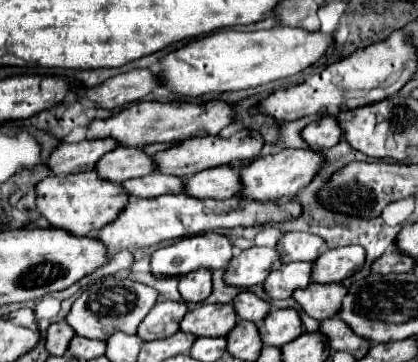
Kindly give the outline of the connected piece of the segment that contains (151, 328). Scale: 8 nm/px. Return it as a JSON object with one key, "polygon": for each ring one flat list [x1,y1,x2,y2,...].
{"polygon":[[157,301,155,307,149,311,149,315,141,321,141,327,137,329,137,335,143,341,165,339,165,337,179,331,179,321,185,313,187,313,185,303]]}

